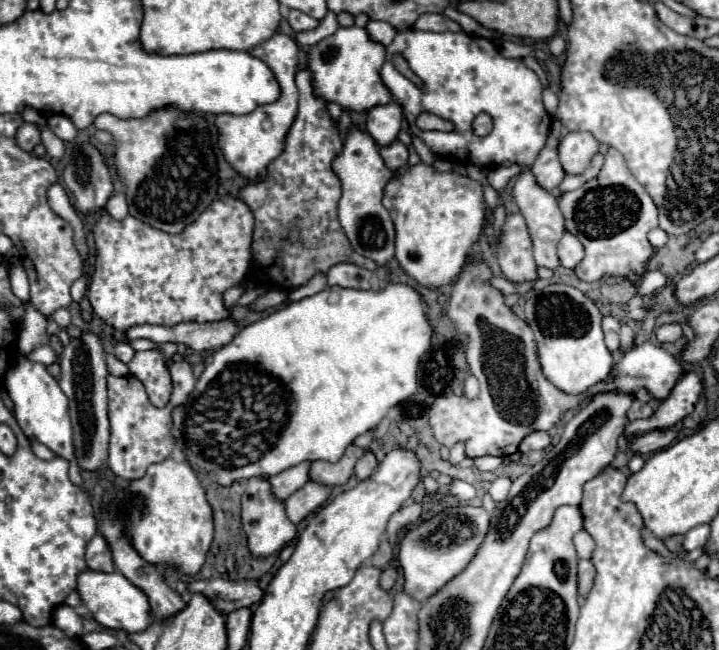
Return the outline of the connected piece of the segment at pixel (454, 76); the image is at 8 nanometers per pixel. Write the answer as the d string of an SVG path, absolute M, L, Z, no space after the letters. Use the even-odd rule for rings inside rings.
M413 28L399 32L387 46L387 62L383 64L381 78L393 98L403 106L411 134L419 136L441 156L457 156L461 162L479 164L483 168L495 168L501 162L531 166L547 142L551 116L543 108L541 80L523 64L523 60L503 58L487 38L469 36L465 32L421 32ZM395 54L401 54L407 60L409 68L425 82L425 88L417 88L395 70ZM421 112L451 120L455 132L419 130L415 120ZM481 112L487 112L493 118L493 130L483 138L475 136L471 128L473 118Z

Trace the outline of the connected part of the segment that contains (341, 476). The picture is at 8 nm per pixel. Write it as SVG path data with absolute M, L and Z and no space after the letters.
M353 446L345 450L339 462L327 462L327 460L315 460L311 464L311 480L337 486L345 484L349 476L353 474Z

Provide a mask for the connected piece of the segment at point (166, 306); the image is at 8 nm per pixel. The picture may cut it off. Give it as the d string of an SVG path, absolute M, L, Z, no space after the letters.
M221 196L213 200L207 210L191 222L181 234L167 234L143 220L127 216L117 222L109 212L101 210L93 228L95 238L95 266L89 286L89 302L95 314L115 330L127 330L137 324L175 326L179 322L217 322L229 318L223 294L239 286L250 270L253 236L253 212L235 196Z

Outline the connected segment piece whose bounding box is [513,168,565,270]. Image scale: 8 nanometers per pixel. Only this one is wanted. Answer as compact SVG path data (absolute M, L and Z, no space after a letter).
M529 168L521 170L519 176L517 176L517 182L513 186L513 198L521 210L521 214L525 216L527 220L527 228L529 228L529 234L533 238L533 254L535 254L535 262L537 266L545 266L545 268L559 268L559 256L557 256L557 244L565 232L565 226L563 226L563 214L559 210L559 200L547 192L545 188L541 188L535 180L535 176L531 174Z

